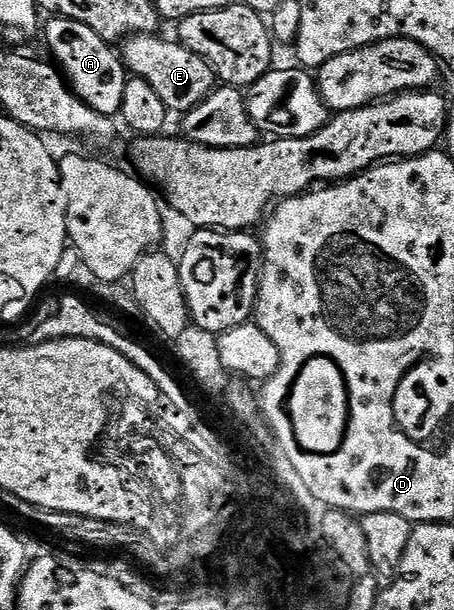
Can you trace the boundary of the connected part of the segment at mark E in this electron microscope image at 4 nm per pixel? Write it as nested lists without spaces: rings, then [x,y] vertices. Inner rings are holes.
[[[157,34],[130,37],[122,45],[122,61],[132,77],[139,77],[157,92],[168,113],[189,113],[216,90],[215,71],[211,69],[209,62],[205,62],[205,58],[193,54],[174,39],[171,41],[160,38]]]

